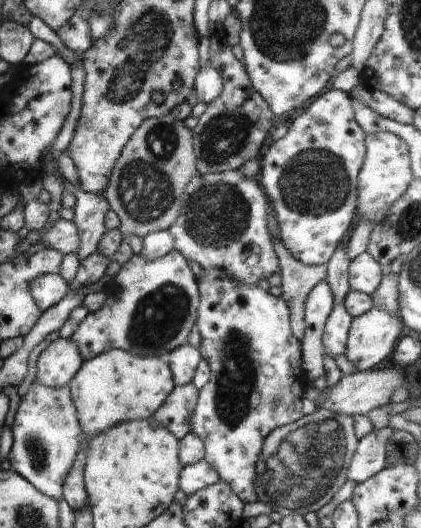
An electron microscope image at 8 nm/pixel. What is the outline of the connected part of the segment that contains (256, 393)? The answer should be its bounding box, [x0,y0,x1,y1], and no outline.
[190,268,310,505]

